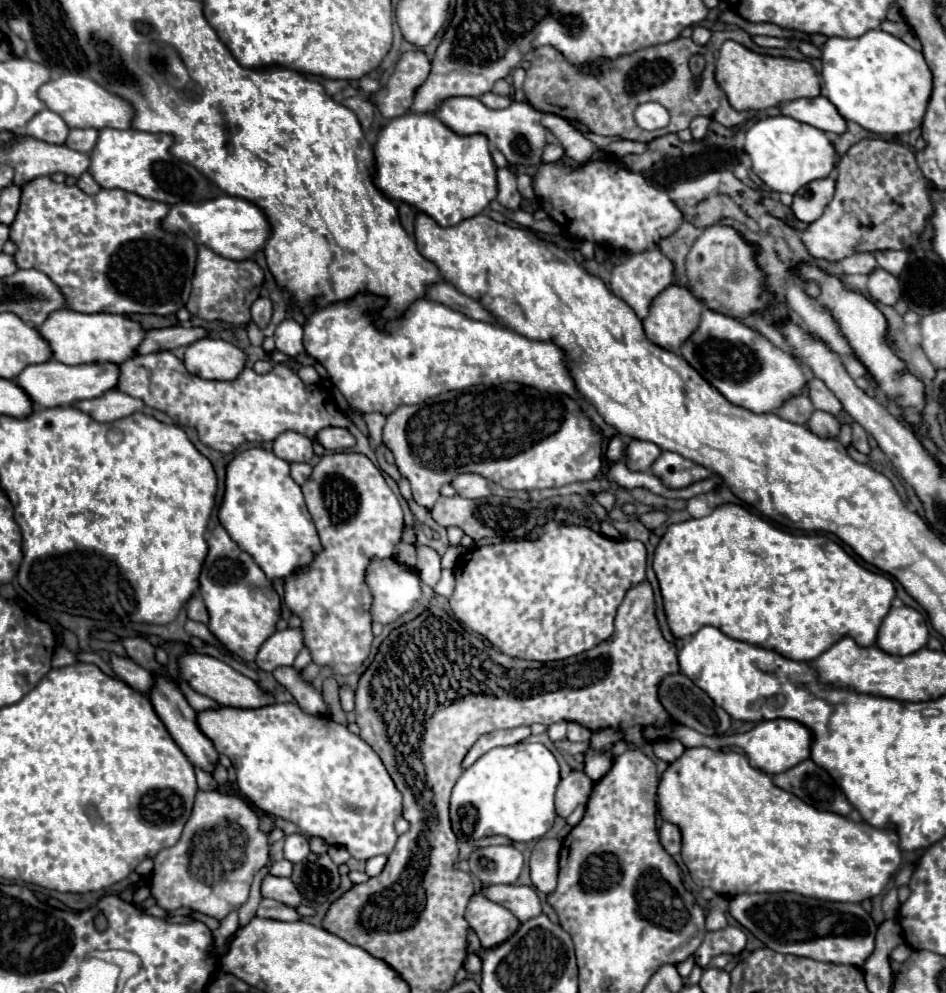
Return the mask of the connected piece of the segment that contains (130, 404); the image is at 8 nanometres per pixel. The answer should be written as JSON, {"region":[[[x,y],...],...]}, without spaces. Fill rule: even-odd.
{"region":[[[108,390],[98,398],[82,400],[82,402],[76,402],[74,406],[84,410],[92,418],[96,418],[98,422],[114,422],[114,420],[132,416],[134,412],[142,410],[144,402],[140,398],[132,398],[132,396],[124,394],[124,392]]]}

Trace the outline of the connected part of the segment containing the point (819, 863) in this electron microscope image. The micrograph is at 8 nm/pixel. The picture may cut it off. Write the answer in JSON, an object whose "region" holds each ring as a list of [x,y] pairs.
{"region":[[[706,746],[686,748],[660,776],[656,804],[660,818],[680,828],[682,860],[692,880],[700,888],[708,886],[726,898],[742,892],[796,892],[830,902],[862,902],[878,896],[902,862],[898,836],[892,828],[878,830],[840,814],[820,812],[778,788],[772,776],[752,768],[748,758],[738,752],[712,750]]]}

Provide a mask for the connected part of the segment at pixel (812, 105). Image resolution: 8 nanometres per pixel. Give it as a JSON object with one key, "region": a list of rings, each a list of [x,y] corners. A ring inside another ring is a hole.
{"region":[[[824,96],[800,98],[786,104],[780,104],[782,114],[792,116],[800,122],[806,122],[818,130],[842,136],[848,130],[848,122],[838,114],[838,110]]]}

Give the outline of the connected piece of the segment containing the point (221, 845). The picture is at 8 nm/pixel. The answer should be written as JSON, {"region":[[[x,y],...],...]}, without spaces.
{"region":[[[198,790],[192,816],[186,822],[180,840],[172,848],[162,850],[154,858],[150,892],[156,898],[158,906],[164,910],[190,908],[216,920],[222,920],[248,900],[252,880],[256,872],[268,862],[268,852],[270,852],[268,834],[260,830],[260,816],[248,804],[246,798],[238,794],[224,794],[220,790]]]}

